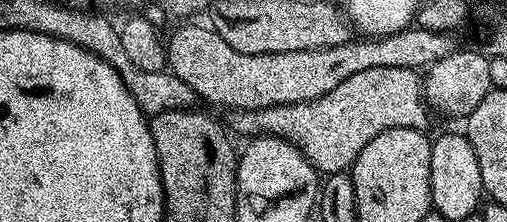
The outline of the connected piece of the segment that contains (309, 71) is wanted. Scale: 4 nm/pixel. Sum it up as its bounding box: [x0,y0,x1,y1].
[166,22,458,110]

